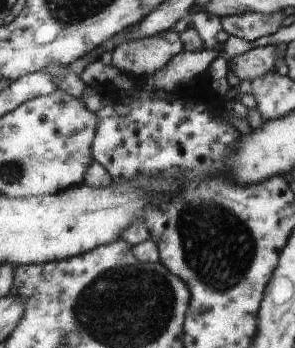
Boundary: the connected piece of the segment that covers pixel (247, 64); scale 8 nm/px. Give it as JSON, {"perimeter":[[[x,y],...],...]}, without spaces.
{"perimeter":[[[266,45],[264,47],[251,48],[247,52],[228,57],[228,67],[235,76],[242,80],[255,80],[266,75],[277,62],[276,45]]]}

